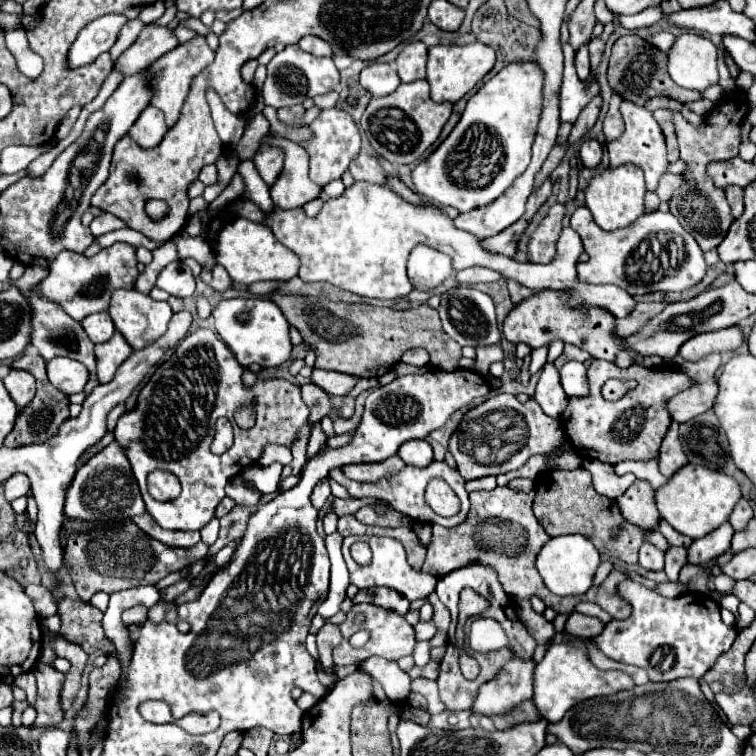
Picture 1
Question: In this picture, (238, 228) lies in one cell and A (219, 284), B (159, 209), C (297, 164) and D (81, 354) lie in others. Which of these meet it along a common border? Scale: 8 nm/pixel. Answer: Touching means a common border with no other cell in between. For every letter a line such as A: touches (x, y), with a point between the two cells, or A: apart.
A: touches (227, 272)
B: apart
C: apart
D: apart

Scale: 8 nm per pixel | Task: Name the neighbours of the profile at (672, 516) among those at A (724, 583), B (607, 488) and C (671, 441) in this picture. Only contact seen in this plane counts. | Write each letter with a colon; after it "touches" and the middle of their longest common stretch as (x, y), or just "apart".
A: apart
B: apart
C: touches (677, 471)

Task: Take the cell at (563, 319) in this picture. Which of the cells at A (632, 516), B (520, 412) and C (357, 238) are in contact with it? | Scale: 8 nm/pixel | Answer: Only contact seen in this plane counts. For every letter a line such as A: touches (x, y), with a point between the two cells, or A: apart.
A: apart
B: apart
C: touches (591, 305)

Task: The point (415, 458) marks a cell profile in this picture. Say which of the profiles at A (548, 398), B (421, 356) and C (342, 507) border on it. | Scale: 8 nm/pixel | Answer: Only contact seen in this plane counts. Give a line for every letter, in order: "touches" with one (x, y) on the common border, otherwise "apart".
A: apart
B: apart
C: apart

